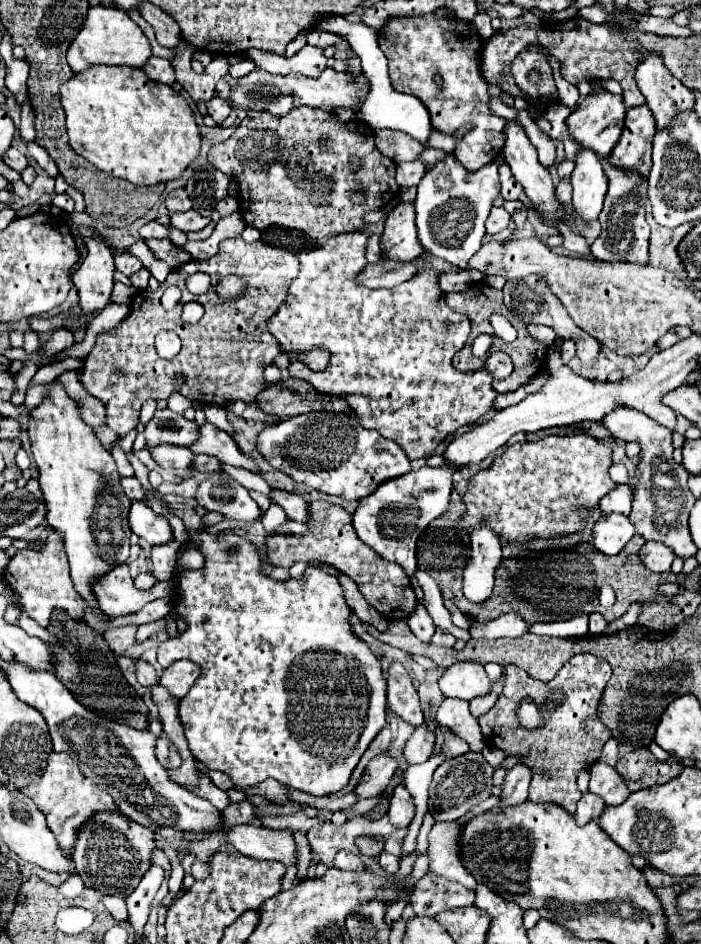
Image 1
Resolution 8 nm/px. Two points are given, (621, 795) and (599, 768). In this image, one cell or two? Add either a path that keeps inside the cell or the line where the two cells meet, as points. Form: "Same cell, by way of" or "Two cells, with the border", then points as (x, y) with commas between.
Same cell, by way of (615, 779)

